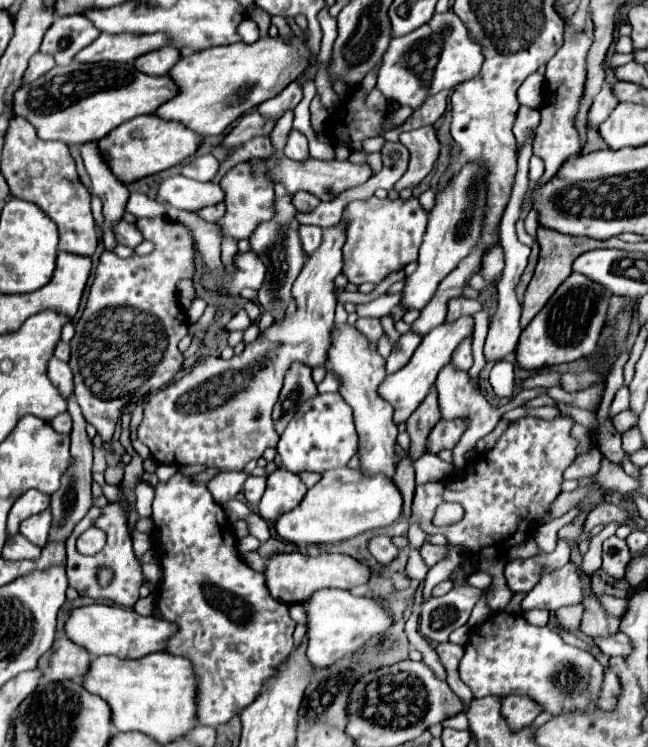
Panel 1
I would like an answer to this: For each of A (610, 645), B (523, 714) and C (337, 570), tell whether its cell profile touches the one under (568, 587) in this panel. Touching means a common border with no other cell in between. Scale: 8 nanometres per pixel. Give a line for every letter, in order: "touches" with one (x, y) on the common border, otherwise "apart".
A: apart
B: apart
C: apart

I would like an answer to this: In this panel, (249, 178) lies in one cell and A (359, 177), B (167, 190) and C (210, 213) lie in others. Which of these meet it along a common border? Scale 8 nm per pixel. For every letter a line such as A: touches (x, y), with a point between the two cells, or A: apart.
A: touches (268, 177)
B: touches (222, 190)
C: touches (224, 213)

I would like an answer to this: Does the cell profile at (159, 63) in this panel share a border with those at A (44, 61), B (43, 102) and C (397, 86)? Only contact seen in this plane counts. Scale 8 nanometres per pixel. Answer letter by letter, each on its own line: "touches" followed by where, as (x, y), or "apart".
A: apart
B: touches (146, 73)
C: apart

